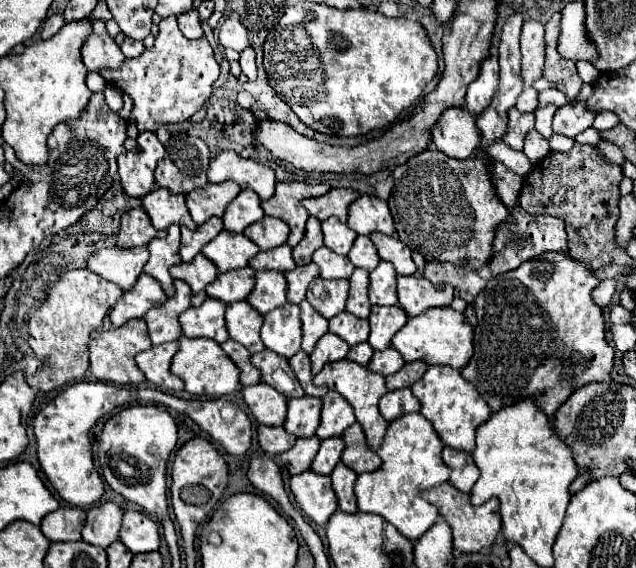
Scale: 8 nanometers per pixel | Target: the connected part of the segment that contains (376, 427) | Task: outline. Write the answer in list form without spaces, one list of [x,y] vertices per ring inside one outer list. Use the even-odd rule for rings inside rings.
[[[342,360],[342,362],[326,364],[322,368],[322,372],[318,372],[314,376],[314,384],[316,386],[324,386],[326,384],[328,388],[340,392],[352,404],[352,408],[356,412],[356,420],[358,420],[358,424],[362,426],[362,430],[366,434],[368,446],[372,450],[378,450],[382,446],[382,440],[384,440],[386,428],[388,428],[388,422],[380,416],[380,410],[378,410],[378,400],[388,392],[382,374],[374,374],[368,366],[360,366],[360,364],[354,364],[350,360]]]

